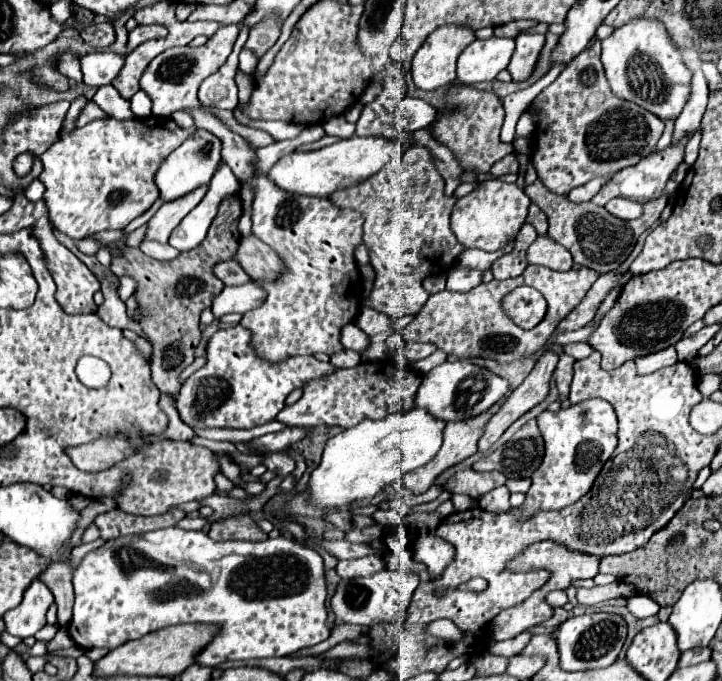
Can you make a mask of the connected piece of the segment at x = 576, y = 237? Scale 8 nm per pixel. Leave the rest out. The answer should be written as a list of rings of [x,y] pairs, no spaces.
[[[536,180],[534,184],[524,188],[526,196],[548,218],[548,238],[562,244],[572,254],[576,264],[586,266],[590,270],[596,270],[598,274],[606,274],[606,272],[616,270],[630,256],[638,236],[660,218],[664,206],[668,204],[668,196],[674,194],[676,190],[678,190],[678,184],[674,180],[668,180],[666,188],[664,188],[664,194],[654,198],[654,200],[648,200],[644,204],[644,212],[642,212],[640,218],[636,218],[636,220],[620,220],[620,218],[614,218],[606,208],[596,206],[592,202],[570,204],[566,200],[566,196],[558,196],[558,194],[550,192],[540,180]]]

